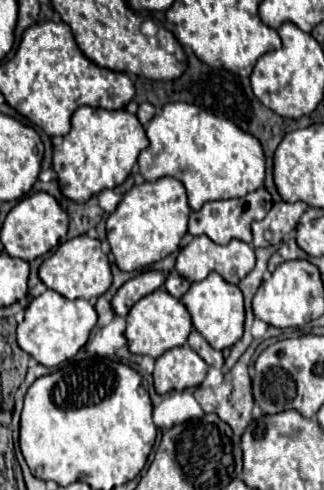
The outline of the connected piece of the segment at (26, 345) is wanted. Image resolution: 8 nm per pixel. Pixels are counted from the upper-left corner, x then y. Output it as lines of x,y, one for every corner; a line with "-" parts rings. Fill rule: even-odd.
45,290
27,306
25,320
17,326
17,344
39,364
53,368
73,358
85,346
91,328
97,324
97,312
87,300
69,300
55,290

